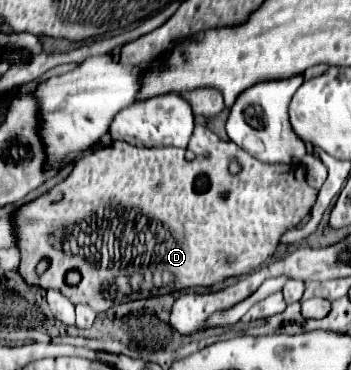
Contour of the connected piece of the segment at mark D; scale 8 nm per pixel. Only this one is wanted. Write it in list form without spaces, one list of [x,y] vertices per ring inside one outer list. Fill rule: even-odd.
[[[196,125],[194,133],[192,133],[192,139],[190,139],[190,143],[188,143],[186,149],[176,149],[176,147],[140,149],[140,147],[132,147],[132,145],[128,145],[128,143],[114,141],[110,147],[96,149],[96,151],[86,151],[86,153],[76,161],[76,167],[74,167],[74,171],[70,173],[68,179],[64,179],[62,183],[58,183],[58,185],[56,185],[54,189],[50,189],[46,195],[42,195],[42,197],[38,197],[38,199],[34,199],[34,201],[30,201],[30,203],[26,203],[26,205],[20,207],[20,245],[18,245],[20,251],[22,251],[20,273],[22,273],[22,277],[26,279],[26,283],[30,283],[30,285],[40,285],[42,289],[50,289],[50,287],[60,289],[64,295],[70,297],[70,301],[74,301],[74,303],[90,303],[94,311],[106,311],[112,303],[122,301],[122,299],[116,299],[116,293],[112,291],[112,287],[110,287],[110,289],[104,287],[106,277],[102,279],[102,271],[100,271],[100,269],[110,271],[112,281],[114,281],[116,277],[120,277],[120,275],[134,277],[134,275],[148,275],[148,273],[150,273],[150,275],[156,279],[156,281],[152,283],[152,293],[180,291],[180,289],[188,289],[188,287],[212,287],[214,283],[220,283],[220,281],[224,281],[226,277],[238,277],[238,275],[244,275],[244,273],[248,273],[248,271],[260,267],[260,265],[276,251],[276,247],[278,247],[278,243],[280,243],[280,237],[282,237],[288,229],[296,227],[296,225],[310,213],[310,209],[312,209],[312,205],[314,205],[314,201],[316,201],[316,193],[318,193],[316,189],[308,187],[308,183],[306,183],[306,173],[304,173],[302,165],[292,167],[292,165],[268,165],[268,163],[262,163],[262,161],[250,157],[248,153],[244,153],[242,149],[238,149],[236,143],[218,139],[210,129],[206,129],[206,127],[202,127],[202,125]],[[232,159],[238,159],[238,163],[240,163],[238,175],[230,175],[230,171],[228,171],[228,163],[230,163]],[[200,175],[208,177],[208,187],[204,187],[204,189],[196,185],[196,179],[198,179]],[[100,207],[104,207],[104,215],[102,215],[102,213],[96,213]],[[66,223],[76,223],[76,225],[68,225],[68,229],[62,229],[60,233],[56,233],[54,243],[52,243],[52,235],[54,235],[54,231],[58,229],[58,225],[66,225]],[[54,245],[58,245],[58,247],[62,247],[64,251],[70,251],[70,253],[74,253],[74,255],[76,255],[76,251],[78,251],[82,257],[66,255],[62,249],[58,249],[58,247],[54,247]],[[84,257],[86,257],[88,261],[92,261],[94,267],[92,267],[92,265],[84,265]],[[40,259],[48,259],[48,269],[44,271],[44,275],[36,275],[36,273],[34,273],[36,263],[38,263]],[[70,269],[76,269],[76,271],[82,273],[82,281],[80,281],[78,285],[68,285],[68,283],[66,283],[66,273],[68,273]]]

